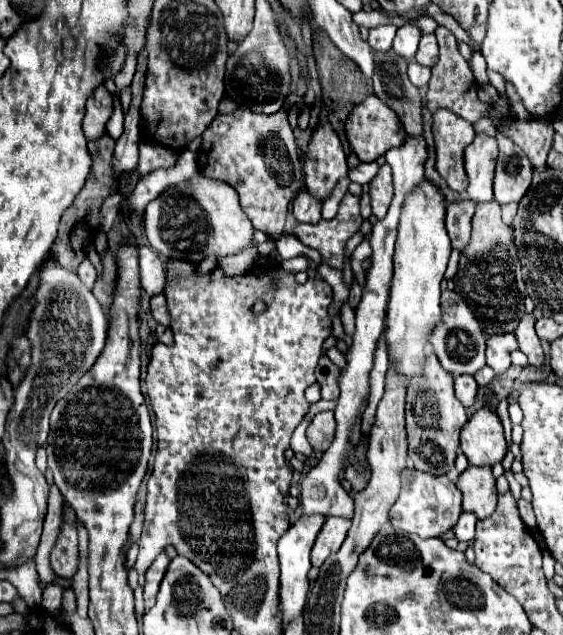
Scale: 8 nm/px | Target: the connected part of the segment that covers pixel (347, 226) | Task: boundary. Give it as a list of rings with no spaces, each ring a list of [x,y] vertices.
[[[347,192],[333,220],[297,224],[293,228],[293,236],[297,236],[297,240],[301,240],[305,246],[315,248],[321,254],[321,264],[343,270],[345,244],[355,232],[359,232],[361,222],[363,218],[359,214],[359,198]]]

